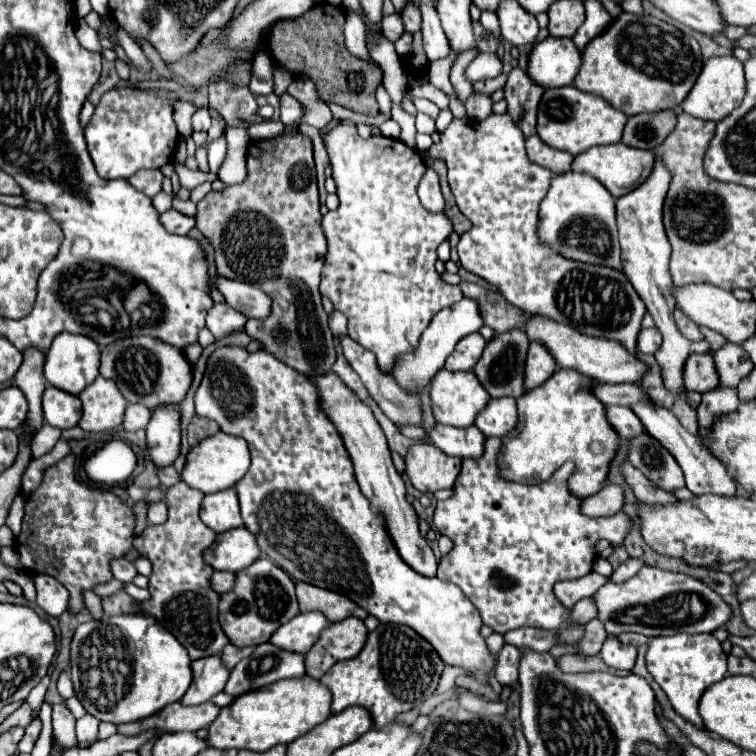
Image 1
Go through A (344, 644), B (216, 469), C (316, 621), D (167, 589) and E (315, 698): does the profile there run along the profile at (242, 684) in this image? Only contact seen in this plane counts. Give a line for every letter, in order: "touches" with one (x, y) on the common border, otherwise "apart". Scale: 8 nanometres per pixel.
A: touches (304, 665)
B: apart
C: touches (284, 649)
D: apart
E: touches (269, 684)

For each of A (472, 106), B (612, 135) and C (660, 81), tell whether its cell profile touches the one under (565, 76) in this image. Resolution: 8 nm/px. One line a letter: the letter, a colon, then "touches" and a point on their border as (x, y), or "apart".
A: apart
B: touches (559, 86)
C: touches (579, 68)

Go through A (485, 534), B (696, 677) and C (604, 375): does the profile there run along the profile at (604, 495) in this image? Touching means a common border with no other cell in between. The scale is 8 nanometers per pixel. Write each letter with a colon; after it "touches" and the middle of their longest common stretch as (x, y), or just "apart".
A: touches (595, 517)
B: apart
C: apart

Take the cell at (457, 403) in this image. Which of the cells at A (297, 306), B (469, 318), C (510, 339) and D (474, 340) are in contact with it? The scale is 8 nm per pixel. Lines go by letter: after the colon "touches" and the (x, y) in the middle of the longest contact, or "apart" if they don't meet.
A: apart
B: touches (436, 373)
C: touches (481, 384)
D: touches (457, 371)

